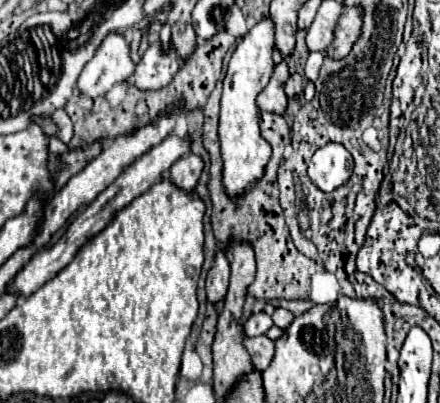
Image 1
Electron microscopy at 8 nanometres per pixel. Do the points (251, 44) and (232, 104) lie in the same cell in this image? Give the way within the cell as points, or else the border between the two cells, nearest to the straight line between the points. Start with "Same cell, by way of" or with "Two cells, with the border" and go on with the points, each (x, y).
Same cell, by way of (243, 74)

